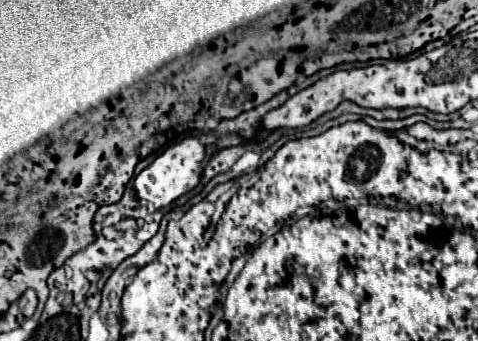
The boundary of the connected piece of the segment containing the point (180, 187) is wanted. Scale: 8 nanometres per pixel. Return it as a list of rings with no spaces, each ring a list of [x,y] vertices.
[[[184,138],[182,142],[166,148],[160,156],[152,160],[150,166],[146,166],[136,178],[134,178],[134,188],[140,200],[150,202],[156,210],[168,206],[172,200],[182,196],[184,192],[192,190],[200,182],[200,174],[204,168],[206,160],[206,148],[198,142],[198,138]]]

